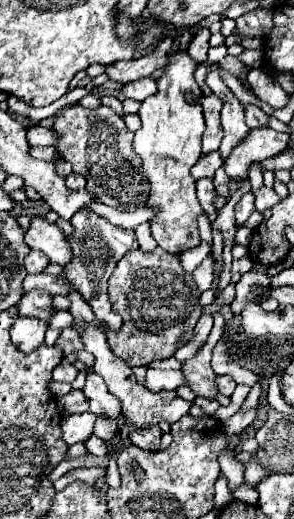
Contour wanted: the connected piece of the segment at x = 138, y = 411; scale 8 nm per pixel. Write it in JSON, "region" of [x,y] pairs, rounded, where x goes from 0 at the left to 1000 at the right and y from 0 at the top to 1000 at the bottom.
{"region":[[[299,624],[293,636],[279,640],[279,659],[293,663],[293,674],[313,678],[327,686],[327,701],[320,701],[320,717],[340,721],[367,744],[367,751],[415,775],[415,802],[422,802],[422,825],[415,825],[415,848],[435,848],[442,836],[442,821],[497,821],[497,817],[537,817],[551,809],[592,817],[605,813],[626,798],[639,798],[646,782],[667,778],[680,782],[701,800],[724,802],[748,778],[738,771],[707,771],[687,765],[667,765],[656,775],[619,771],[599,755],[510,755],[503,748],[490,748],[483,740],[463,736],[463,724],[449,717],[449,709],[401,686],[388,686],[361,663],[361,647],[340,632],[327,632],[320,624]]]}

